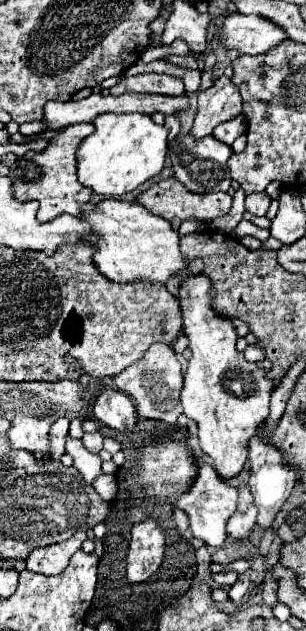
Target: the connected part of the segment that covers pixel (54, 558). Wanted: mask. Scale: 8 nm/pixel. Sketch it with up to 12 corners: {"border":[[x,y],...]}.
{"border":[[86,533],[34,549],[26,571],[58,575],[84,543]]}

